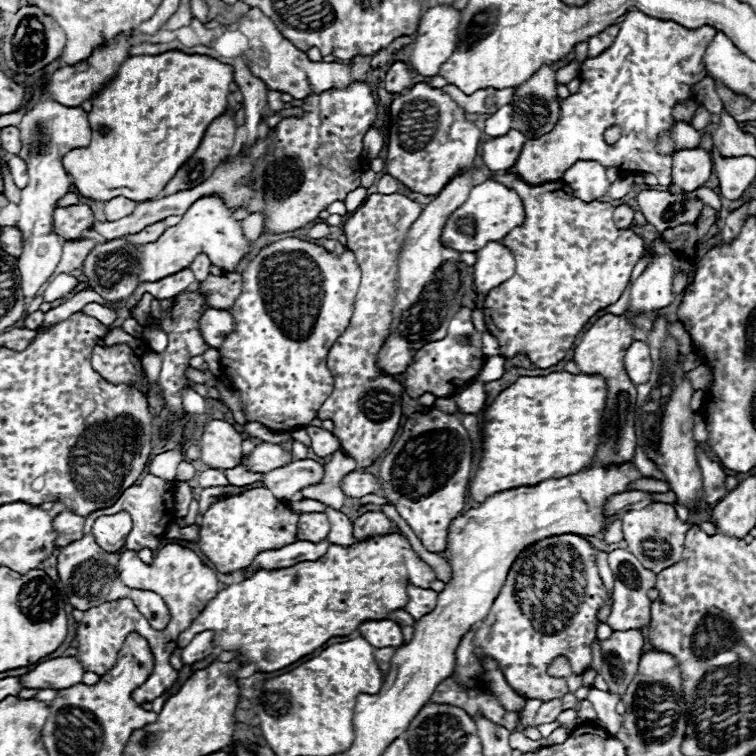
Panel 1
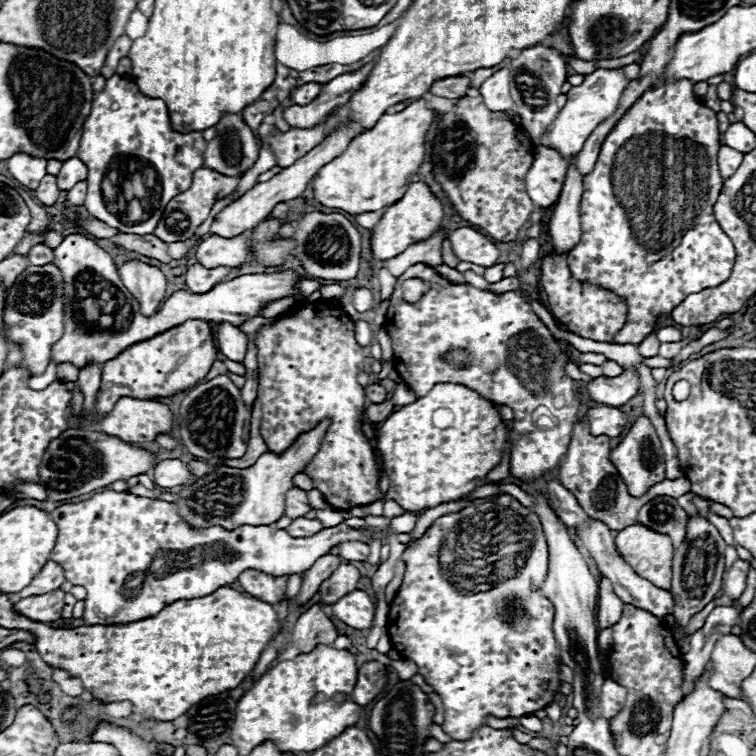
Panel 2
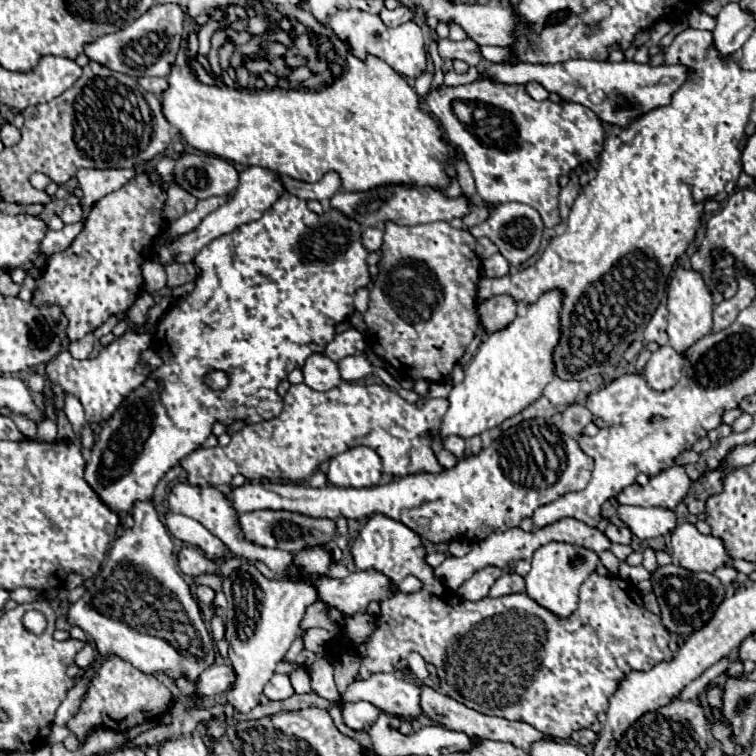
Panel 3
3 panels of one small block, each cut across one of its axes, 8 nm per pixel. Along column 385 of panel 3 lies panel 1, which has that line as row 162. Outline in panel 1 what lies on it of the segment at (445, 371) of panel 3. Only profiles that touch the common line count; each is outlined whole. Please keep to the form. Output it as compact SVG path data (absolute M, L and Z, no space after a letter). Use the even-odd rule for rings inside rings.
M354 82L344 90L326 90L304 98L302 110L302 118L284 118L268 134L268 138L258 140L246 156L226 160L224 166L218 166L208 182L160 200L140 202L128 218L120 218L116 222L96 220L92 224L92 232L98 232L104 240L114 240L140 232L144 226L172 214L182 216L180 223L188 227L208 231L228 226L231 222L230 208L238 208L242 204L248 206L248 212L262 210L266 214L264 230L272 234L290 232L316 220L334 200L344 200L350 190L360 186L362 138L376 118L376 100L368 84Z

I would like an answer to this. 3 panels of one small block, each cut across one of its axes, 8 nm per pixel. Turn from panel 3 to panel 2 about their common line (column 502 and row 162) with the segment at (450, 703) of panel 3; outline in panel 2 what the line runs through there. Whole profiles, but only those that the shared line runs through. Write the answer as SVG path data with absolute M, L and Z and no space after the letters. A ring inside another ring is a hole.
M720 146L720 152L718 152L718 168L720 168L720 176L726 180L730 178L736 168L742 164L742 158L744 154L728 148L728 146Z

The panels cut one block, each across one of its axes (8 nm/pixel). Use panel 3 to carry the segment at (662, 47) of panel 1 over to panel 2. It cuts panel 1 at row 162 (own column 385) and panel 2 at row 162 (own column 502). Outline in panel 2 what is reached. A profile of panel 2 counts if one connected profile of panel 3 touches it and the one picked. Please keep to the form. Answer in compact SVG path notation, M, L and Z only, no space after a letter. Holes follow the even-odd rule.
M680 80L674 84L666 84L660 86L656 90L648 90L624 116L622 120L616 124L616 128L608 134L608 138L604 140L602 148L600 148L600 156L596 160L596 166L590 174L584 176L584 194L580 200L580 228L582 228L582 238L580 242L570 250L568 254L568 266L572 270L572 276L580 282L590 282L592 286L600 286L604 290L614 292L616 296L624 298L626 306L628 306L628 316L626 322L622 326L622 330L616 334L614 342L618 344L640 344L646 336L652 334L656 320L660 316L670 320L670 314L676 306L680 306L686 296L696 294L704 288L714 288L720 286L722 282L728 280L734 260L736 260L736 250L732 240L724 234L724 230L720 228L720 224L714 218L714 204L720 196L722 190L722 176L718 172L718 150L720 150L720 130L718 130L718 120L716 120L716 112L710 110L708 106L704 106L704 102L700 102L692 90L692 82L690 80Z

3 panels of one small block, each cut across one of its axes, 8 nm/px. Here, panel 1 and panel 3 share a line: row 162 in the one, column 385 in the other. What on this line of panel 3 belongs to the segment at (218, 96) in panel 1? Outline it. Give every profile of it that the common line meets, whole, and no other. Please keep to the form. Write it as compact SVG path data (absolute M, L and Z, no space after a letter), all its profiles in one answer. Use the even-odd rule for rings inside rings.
M289 7L291 15L304 24L316 36L330 36L336 54L344 60L344 72L334 78L332 84L316 91L306 88L284 89L264 88L264 90L244 90L228 86L206 86L190 72L184 48L180 48L176 62L168 74L168 88L162 96L162 112L166 120L182 134L182 138L196 150L216 154L224 160L242 164L242 166L262 166L272 168L278 174L316 182L328 170L336 170L342 178L342 186L348 192L364 192L380 184L412 184L412 186L434 186L446 188L448 176L444 172L446 158L456 158L456 150L442 140L444 132L438 120L418 108L418 94L414 88L394 72L384 60L376 56L366 56L364 60L350 54L346 42L338 40L336 34L322 26L310 11Z

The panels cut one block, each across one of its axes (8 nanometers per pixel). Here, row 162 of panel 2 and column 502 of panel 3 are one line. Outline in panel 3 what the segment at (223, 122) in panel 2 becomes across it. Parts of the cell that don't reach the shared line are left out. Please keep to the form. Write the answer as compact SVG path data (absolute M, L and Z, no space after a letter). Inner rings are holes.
M508 202L508 204L498 204L490 218L480 224L480 226L474 226L470 228L472 236L474 238L490 238L498 248L500 248L500 254L512 264L512 266L520 266L522 262L526 262L530 256L536 254L538 246L540 246L540 240L542 240L542 230L544 230L544 224L542 224L542 218L540 214L534 210L534 208L528 208L526 204L516 204L516 202Z

